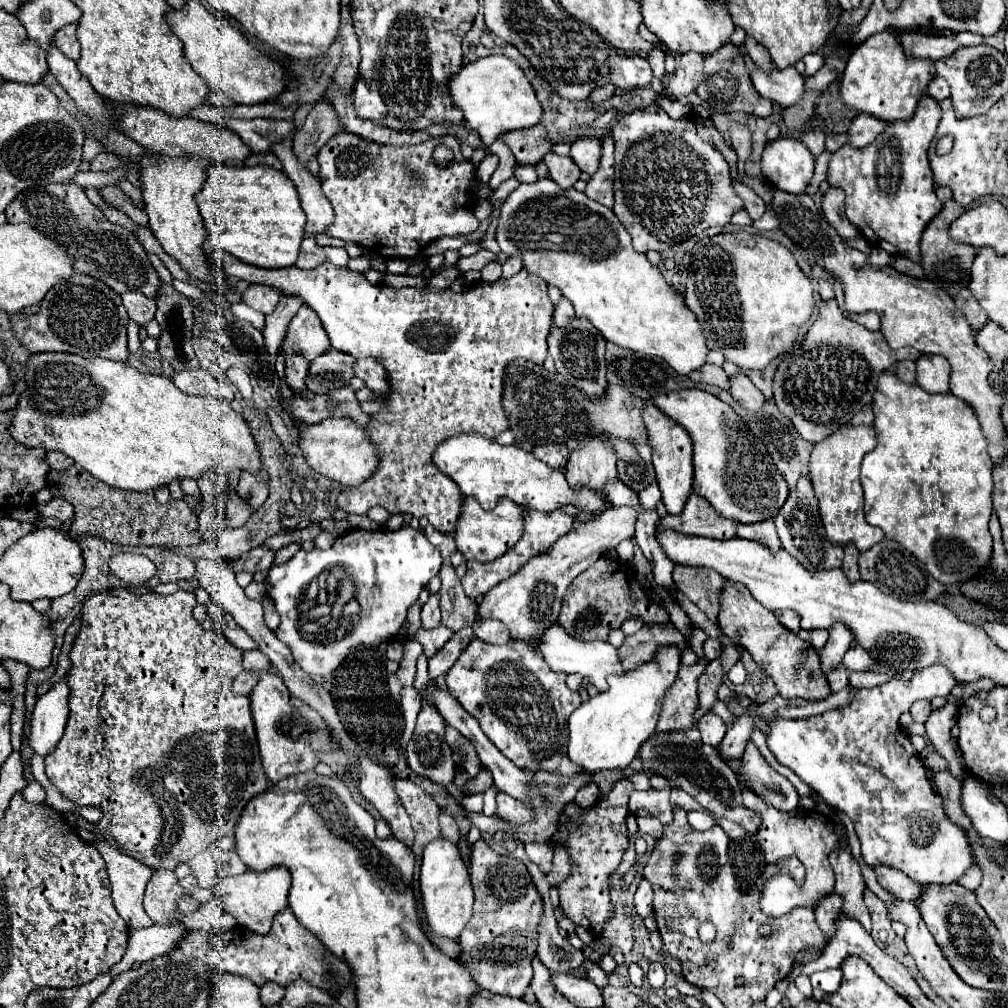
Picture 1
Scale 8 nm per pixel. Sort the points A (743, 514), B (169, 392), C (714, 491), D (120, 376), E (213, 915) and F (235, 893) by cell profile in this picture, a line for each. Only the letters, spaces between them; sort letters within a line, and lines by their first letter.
A C
B D
E
F

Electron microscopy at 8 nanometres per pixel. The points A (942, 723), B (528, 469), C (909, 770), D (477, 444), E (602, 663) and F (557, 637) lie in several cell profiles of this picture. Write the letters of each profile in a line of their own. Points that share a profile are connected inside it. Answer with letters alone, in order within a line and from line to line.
A
B D
C
E F

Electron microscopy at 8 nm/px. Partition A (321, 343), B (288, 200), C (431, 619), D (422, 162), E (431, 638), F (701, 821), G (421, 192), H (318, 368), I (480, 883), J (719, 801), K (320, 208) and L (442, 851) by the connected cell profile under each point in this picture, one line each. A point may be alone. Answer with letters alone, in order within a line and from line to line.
A
B
C
D G
E
F
H
I
J
K
L

